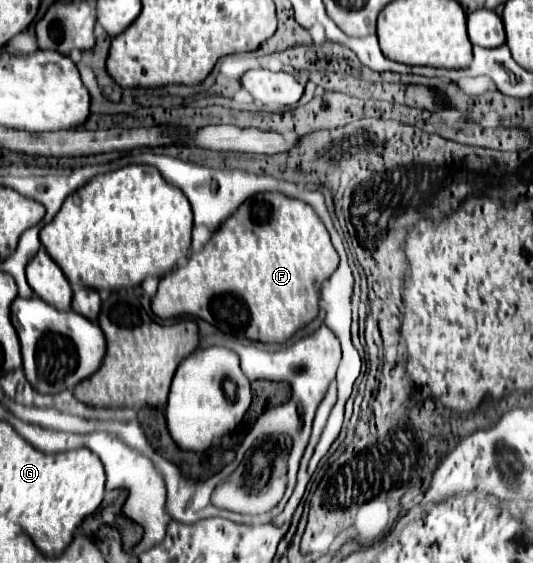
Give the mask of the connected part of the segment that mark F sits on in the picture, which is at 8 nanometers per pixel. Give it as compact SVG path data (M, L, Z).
M265 192L249 198L229 220L225 220L205 248L191 254L183 268L161 278L159 290L151 300L151 310L159 318L191 314L225 330L225 334L245 336L263 344L281 344L317 318L319 288L337 266L339 254L315 210L301 200L277 192Z

